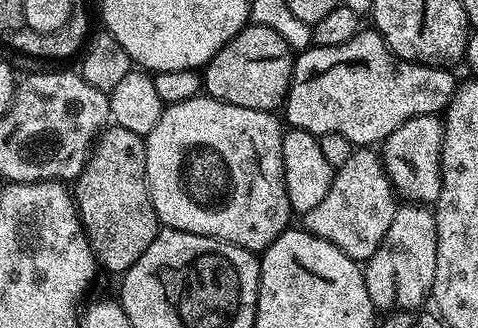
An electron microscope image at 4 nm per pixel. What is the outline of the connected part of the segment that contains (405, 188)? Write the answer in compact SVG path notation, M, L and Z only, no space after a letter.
M421 115L412 117L400 125L387 139L380 144L380 158L382 168L390 179L390 185L399 196L402 195L410 205L434 205L440 197L440 185L442 184L442 132L444 123L438 115Z

